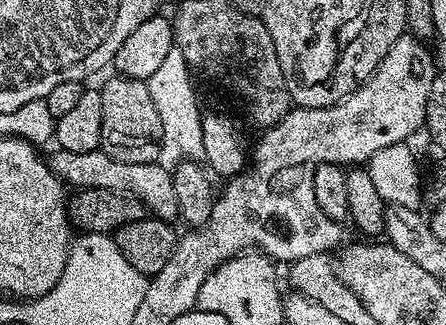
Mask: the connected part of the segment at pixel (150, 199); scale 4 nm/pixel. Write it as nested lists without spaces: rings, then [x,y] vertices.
[[[61,148],[55,151],[54,155],[49,155],[48,161],[50,169],[63,183],[74,188],[117,190],[123,194],[131,194],[132,197],[140,199],[159,218],[174,220],[174,217],[179,217],[179,194],[175,179],[164,167],[157,166],[157,161],[125,162],[119,158],[111,158],[102,148],[88,152],[68,152]]]

